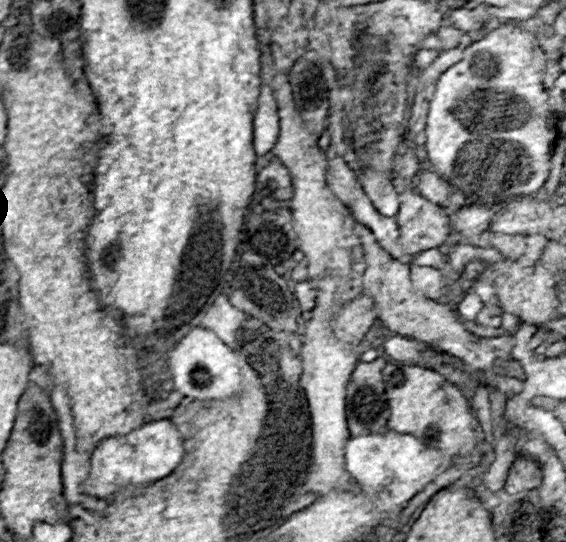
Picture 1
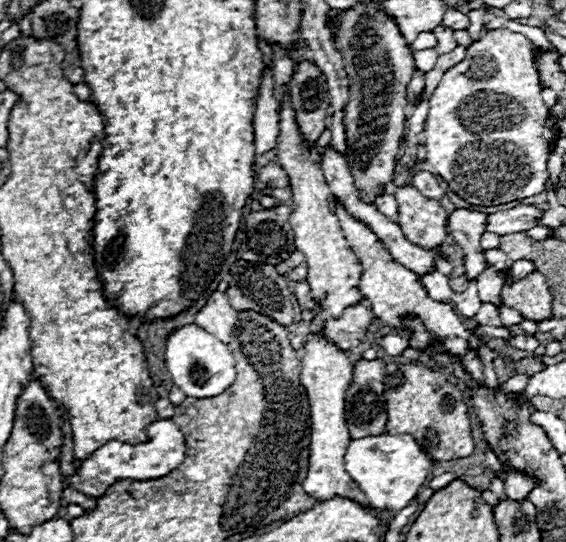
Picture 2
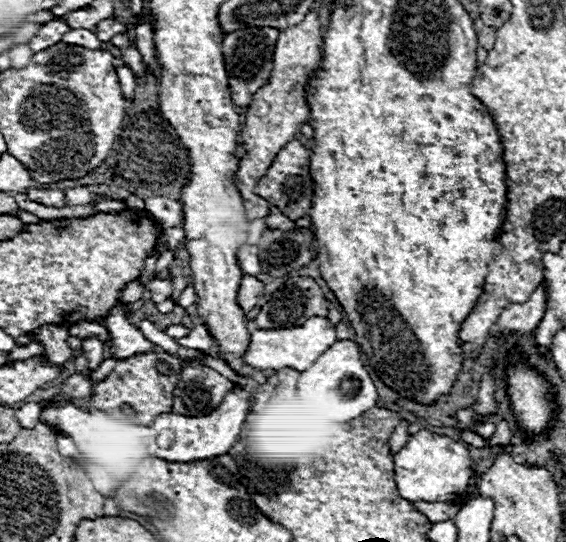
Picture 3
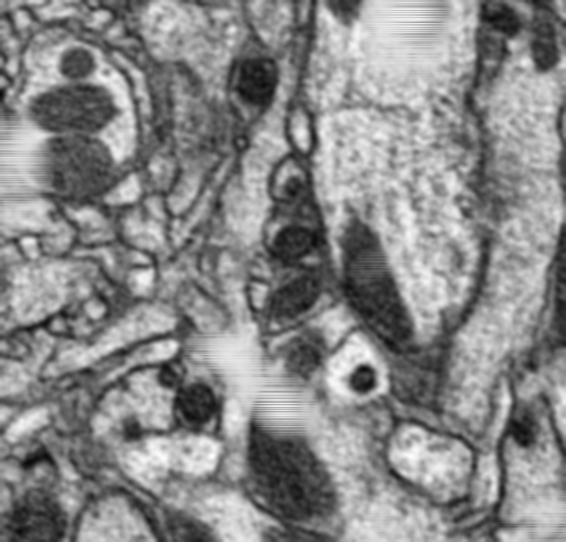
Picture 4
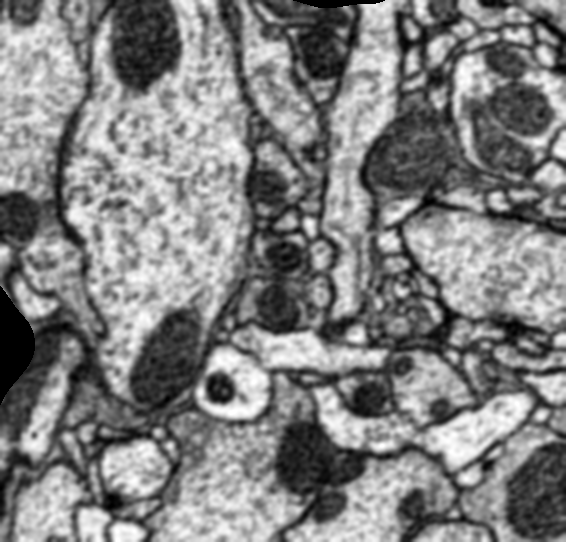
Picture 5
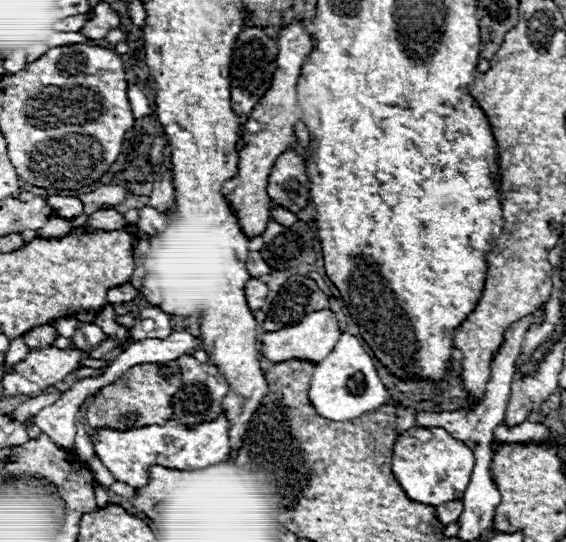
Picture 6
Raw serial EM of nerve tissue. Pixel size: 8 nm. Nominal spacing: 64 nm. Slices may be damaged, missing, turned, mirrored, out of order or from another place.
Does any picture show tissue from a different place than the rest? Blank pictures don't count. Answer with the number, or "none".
none

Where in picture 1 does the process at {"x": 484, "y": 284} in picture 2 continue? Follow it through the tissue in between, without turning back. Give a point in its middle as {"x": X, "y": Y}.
{"x": 485, "y": 291}

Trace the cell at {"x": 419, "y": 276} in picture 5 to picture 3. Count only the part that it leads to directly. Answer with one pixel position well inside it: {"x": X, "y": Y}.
{"x": 133, "y": 293}

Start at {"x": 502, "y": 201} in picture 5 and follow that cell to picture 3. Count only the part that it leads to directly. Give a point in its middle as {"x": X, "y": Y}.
{"x": 82, "y": 197}

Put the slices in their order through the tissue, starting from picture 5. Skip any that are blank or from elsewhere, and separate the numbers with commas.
5, 3, 6, 4, 1, 2

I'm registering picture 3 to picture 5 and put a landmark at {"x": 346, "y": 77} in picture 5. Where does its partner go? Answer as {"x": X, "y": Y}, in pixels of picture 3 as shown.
{"x": 219, "y": 77}

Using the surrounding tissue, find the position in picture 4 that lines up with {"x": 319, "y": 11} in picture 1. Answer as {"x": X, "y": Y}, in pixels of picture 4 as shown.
{"x": 246, "y": 11}

